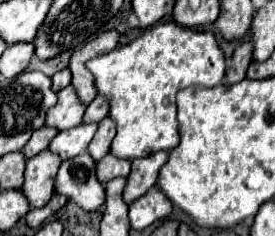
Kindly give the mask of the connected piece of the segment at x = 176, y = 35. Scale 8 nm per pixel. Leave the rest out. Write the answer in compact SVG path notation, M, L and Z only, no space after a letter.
M157 23L149 29L145 29L131 43L117 47L113 51L109 51L107 55L99 55L99 57L87 61L87 69L95 75L97 91L101 95L109 97L109 101L111 101L109 115L117 121L117 135L111 143L111 153L115 153L115 157L121 157L121 159L135 159L135 157L147 157L159 149L171 151L173 147L179 145L177 107L175 107L177 91L185 89L185 87L219 85L225 75L225 55L211 29L193 31L193 29L181 27L177 23Z

